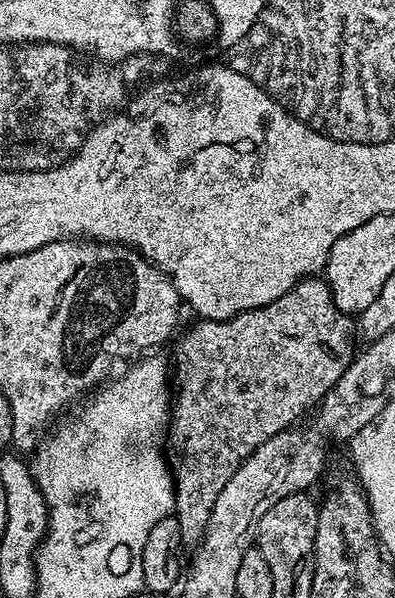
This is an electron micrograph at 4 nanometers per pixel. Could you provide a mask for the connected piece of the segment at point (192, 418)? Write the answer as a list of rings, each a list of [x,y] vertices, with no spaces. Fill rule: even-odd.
[[[324,278],[297,280],[282,298],[229,320],[200,318],[195,322],[197,324],[180,341],[175,341],[174,403],[166,433],[167,443],[176,451],[176,464],[174,460],[171,465],[176,486],[174,515],[182,530],[182,545],[188,550],[195,549],[204,537],[214,502],[218,502],[222,486],[234,478],[234,470],[238,470],[262,442],[293,427],[307,408],[315,409],[354,359],[353,317],[334,306],[330,286]]]

